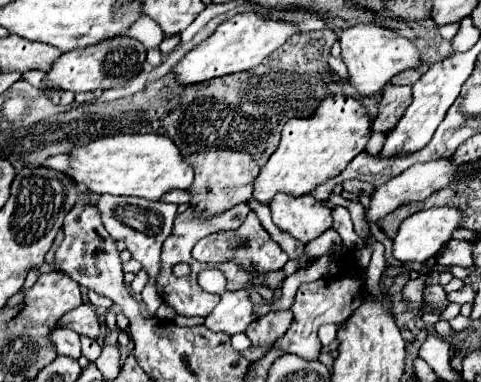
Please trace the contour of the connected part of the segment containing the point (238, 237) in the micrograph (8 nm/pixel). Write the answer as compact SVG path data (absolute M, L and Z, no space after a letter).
M249 212L249 216L245 218L245 222L239 230L235 230L235 232L217 232L217 234L211 234L211 236L205 236L203 240L199 240L193 248L193 258L199 260L199 262L213 262L213 264L235 258L237 262L241 262L249 270L257 270L257 272L281 270L285 266L285 262L289 260L287 254L281 250L281 246L275 240L271 240L269 232L261 226L255 212Z

